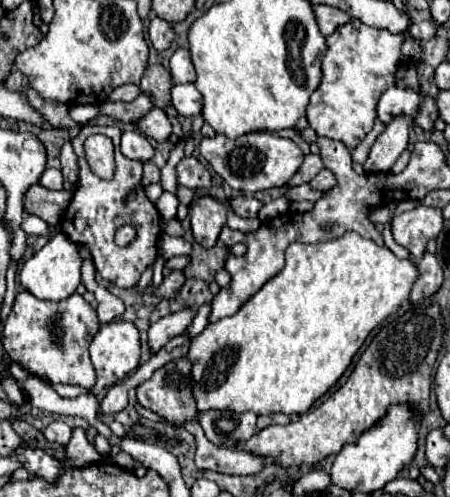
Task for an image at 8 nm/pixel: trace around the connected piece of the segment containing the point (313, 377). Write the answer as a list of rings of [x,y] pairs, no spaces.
[[[346,233],[344,237],[332,239],[332,241],[326,241],[326,243],[310,243],[310,245],[292,243],[292,245],[288,245],[288,249],[286,249],[286,265],[276,277],[266,281],[264,287],[256,295],[252,295],[238,309],[238,313],[234,313],[232,317],[220,319],[218,323],[210,323],[196,339],[192,339],[190,351],[188,351],[188,361],[192,363],[192,397],[196,401],[198,411],[200,413],[210,411],[210,409],[234,411],[234,413],[252,411],[256,415],[306,413],[312,407],[312,403],[316,399],[320,399],[342,377],[342,373],[350,367],[352,357],[358,353],[358,349],[362,347],[362,343],[366,341],[370,331],[378,323],[382,323],[388,315],[392,315],[392,313],[396,313],[400,309],[400,305],[408,299],[412,283],[416,281],[416,277],[418,277],[418,271],[416,271],[416,267],[414,267],[414,263],[410,259],[398,259],[388,247],[378,247],[374,241],[362,239],[358,233]]]

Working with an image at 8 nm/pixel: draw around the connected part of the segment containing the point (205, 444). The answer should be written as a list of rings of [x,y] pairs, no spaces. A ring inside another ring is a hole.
[[[184,421],[184,429],[188,429],[198,443],[196,449],[196,467],[210,469],[226,475],[256,475],[264,469],[264,457],[254,455],[250,451],[238,449],[230,451],[224,447],[214,447],[206,437],[198,421]]]

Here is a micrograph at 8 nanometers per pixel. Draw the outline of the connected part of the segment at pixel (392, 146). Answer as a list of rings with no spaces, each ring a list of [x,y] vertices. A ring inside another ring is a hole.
[[[396,115],[386,129],[378,135],[368,161],[364,163],[366,173],[388,173],[394,161],[408,147],[408,125],[410,119],[404,115]]]

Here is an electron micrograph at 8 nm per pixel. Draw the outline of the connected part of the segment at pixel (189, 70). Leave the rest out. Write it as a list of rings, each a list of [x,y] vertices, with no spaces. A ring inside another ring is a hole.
[[[178,47],[170,57],[170,73],[176,83],[192,83],[196,79],[196,71],[190,59],[190,51]]]

